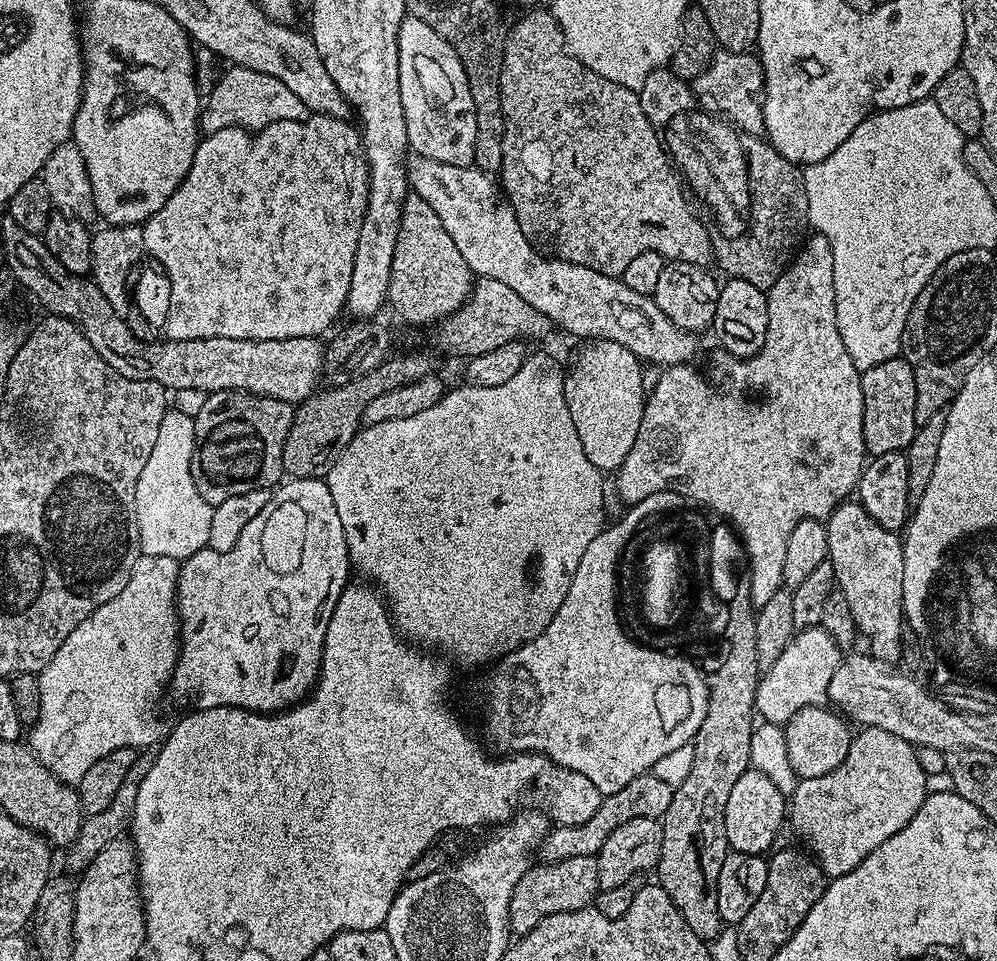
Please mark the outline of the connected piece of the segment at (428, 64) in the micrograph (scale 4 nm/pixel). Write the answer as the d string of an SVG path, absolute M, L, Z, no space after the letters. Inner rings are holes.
M405 15L398 30L398 70L409 149L415 155L434 158L434 162L471 165L476 138L474 98L470 98L466 70L462 70L458 54L426 22Z

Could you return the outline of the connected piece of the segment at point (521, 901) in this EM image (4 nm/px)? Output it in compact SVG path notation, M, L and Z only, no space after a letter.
M595 856L533 863L526 874L518 878L514 894L510 894L508 927L517 937L522 937L534 930L534 926L538 926L542 918L550 918L550 914L566 914L589 907L600 889Z

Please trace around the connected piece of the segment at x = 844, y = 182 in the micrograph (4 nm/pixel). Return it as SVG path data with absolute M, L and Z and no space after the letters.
M932 98L919 100L910 106L897 108L881 108L867 116L863 122L830 154L830 158L822 158L822 162L809 164L803 169L806 186L806 202L808 203L808 223L819 235L830 242L830 250L834 254L834 310L838 322L838 334L842 334L842 342L846 345L846 354L850 354L850 362L860 373L870 370L870 366L878 366L878 362L895 360L900 356L900 339L906 326L906 318L922 290L930 282L930 278L946 262L946 258L954 258L954 254L962 254L962 250L974 250L972 246L972 184L976 175L970 171L964 161L966 137L959 132L938 110Z

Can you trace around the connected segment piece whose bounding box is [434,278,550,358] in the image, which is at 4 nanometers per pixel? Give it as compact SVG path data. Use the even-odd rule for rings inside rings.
M480 278L472 285L468 301L453 316L439 321L435 325L436 344L444 352L452 356L471 358L490 354L490 350L498 350L498 346L506 346L510 342L536 340L544 336L550 329L546 314L538 314L530 302L518 298L510 286L503 282L494 282L494 278Z

